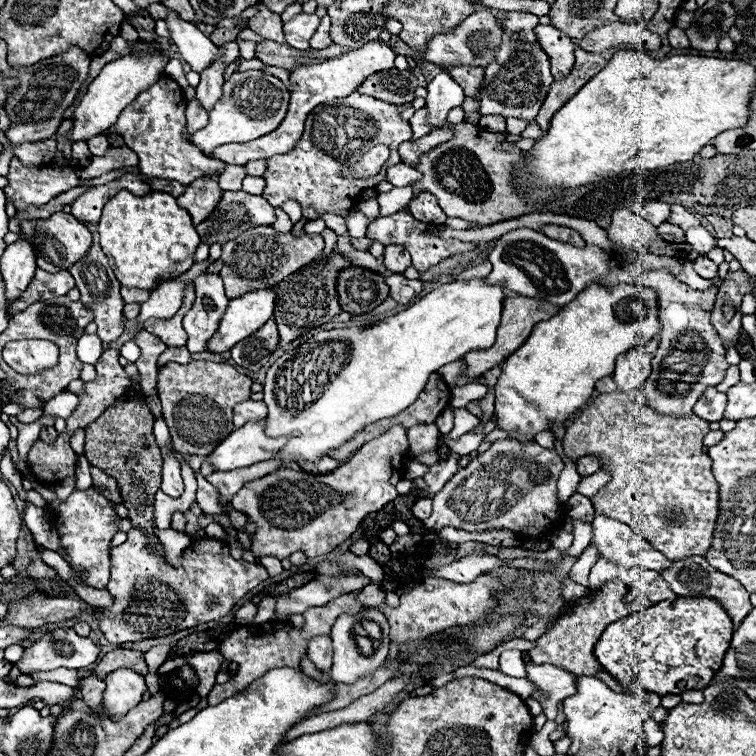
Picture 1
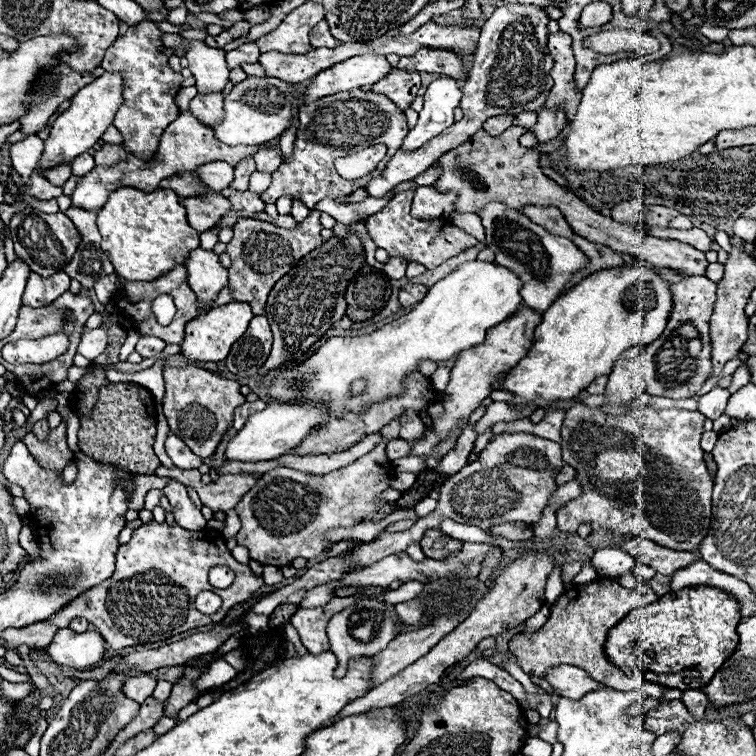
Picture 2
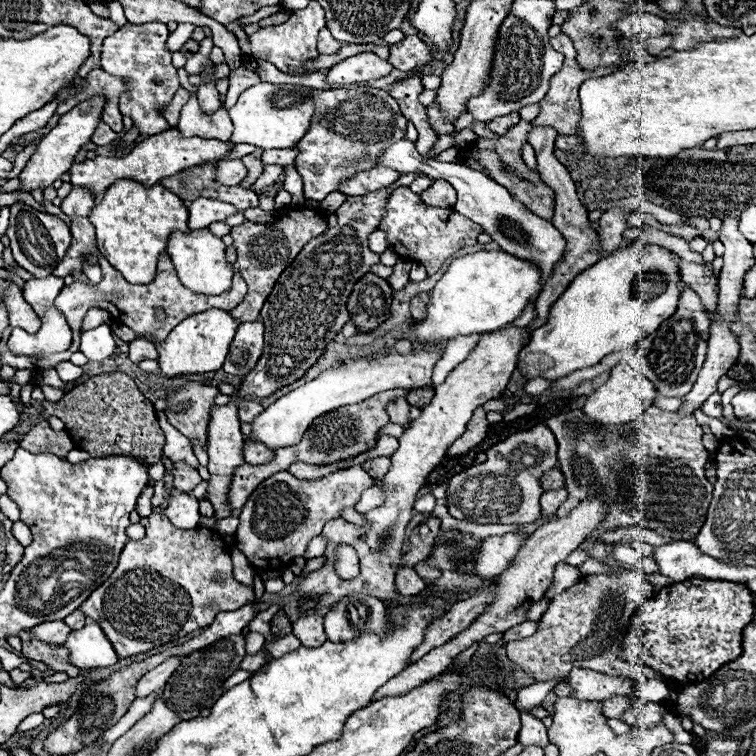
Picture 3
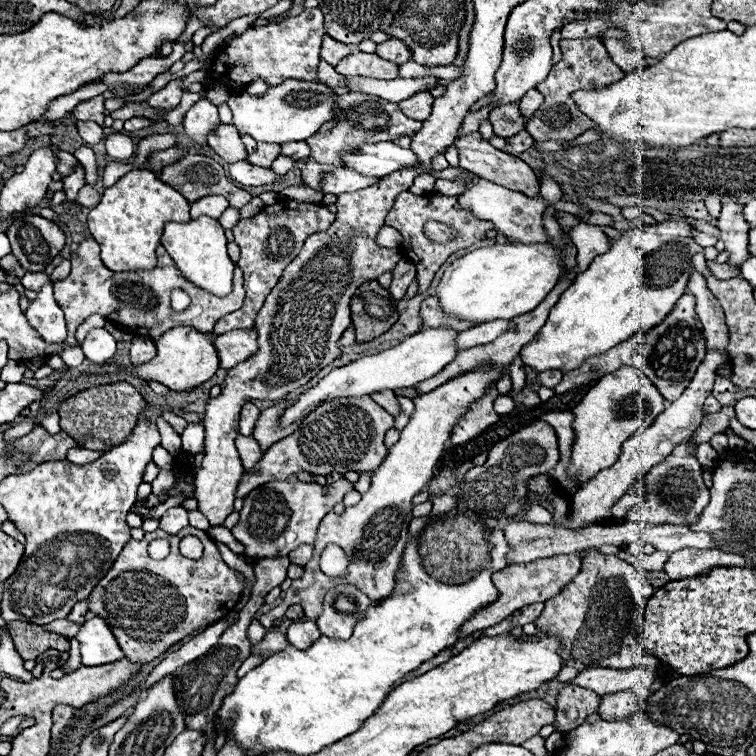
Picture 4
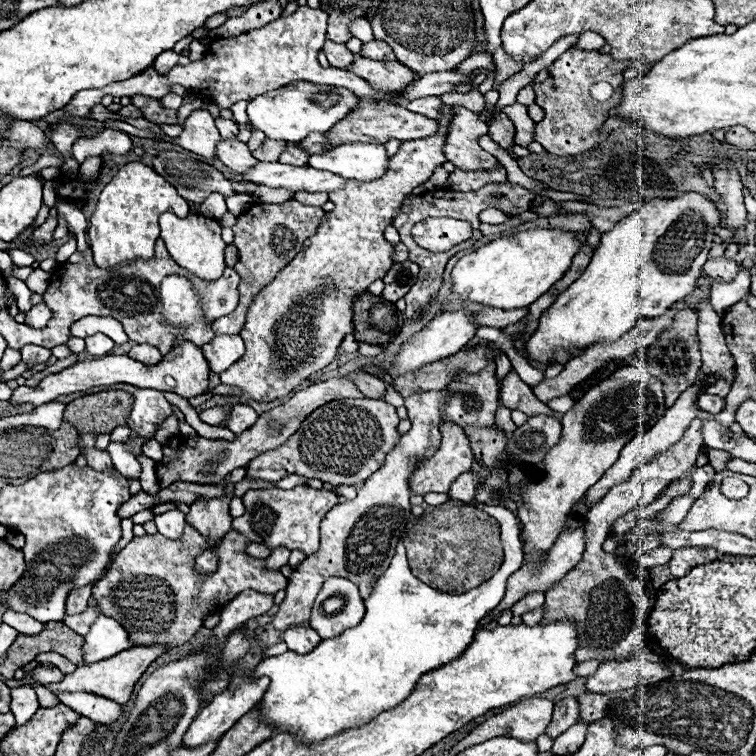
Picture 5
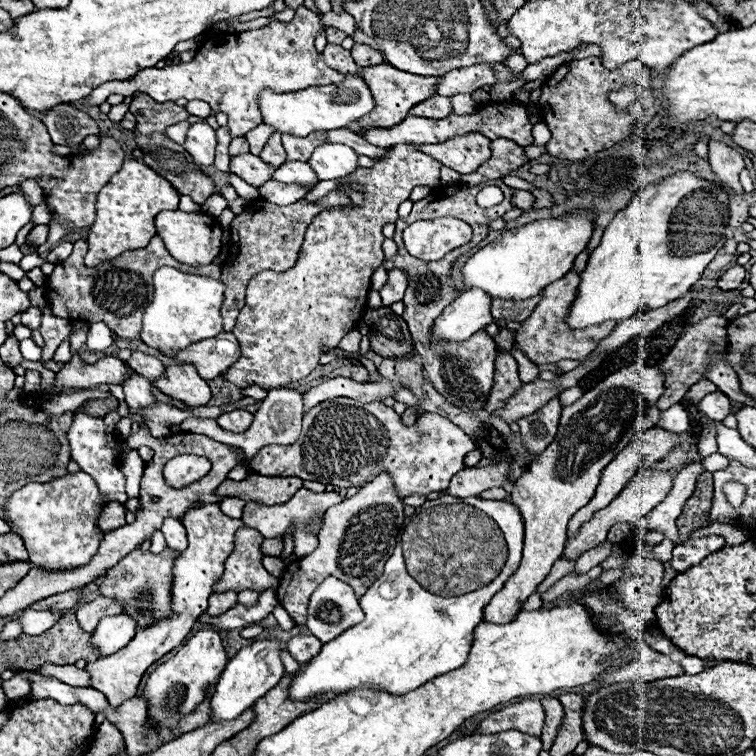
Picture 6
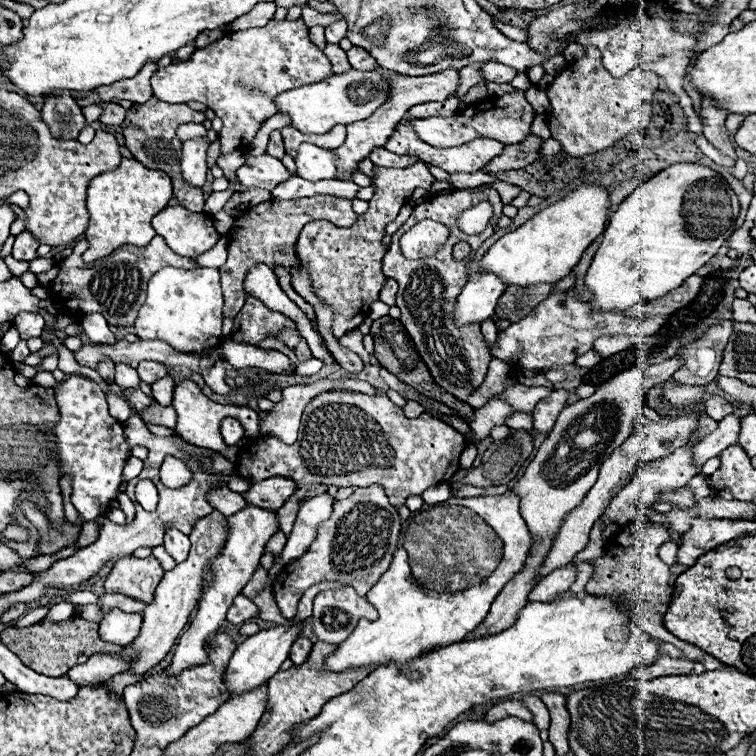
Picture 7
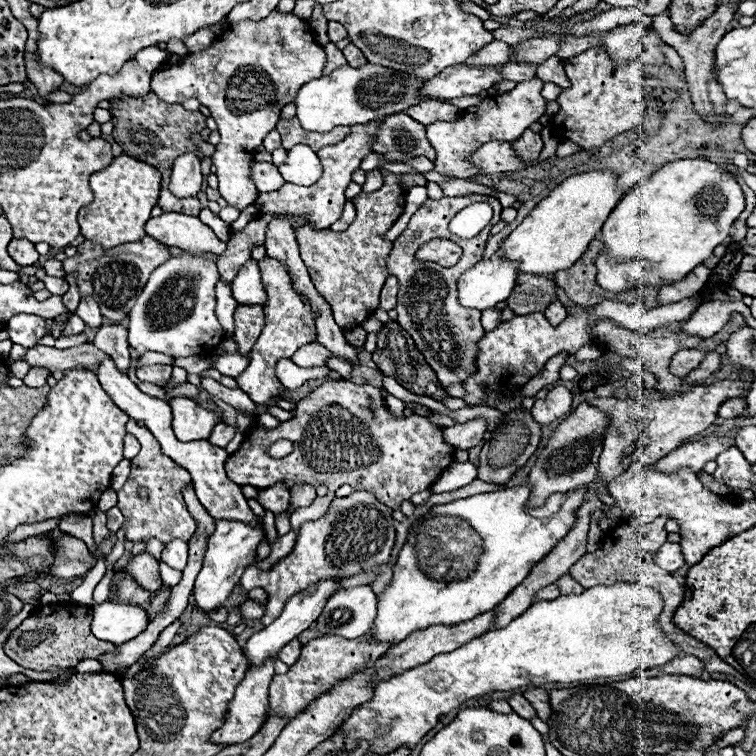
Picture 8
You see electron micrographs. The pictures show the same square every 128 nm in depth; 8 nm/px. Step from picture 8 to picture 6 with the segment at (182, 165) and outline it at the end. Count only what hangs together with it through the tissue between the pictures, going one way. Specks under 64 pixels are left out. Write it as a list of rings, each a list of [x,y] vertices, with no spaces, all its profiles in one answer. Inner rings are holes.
[[[196,122],[188,128],[184,148],[194,158],[196,166],[200,170],[204,170],[206,166],[210,166],[214,162],[216,132],[210,128],[208,122]]]

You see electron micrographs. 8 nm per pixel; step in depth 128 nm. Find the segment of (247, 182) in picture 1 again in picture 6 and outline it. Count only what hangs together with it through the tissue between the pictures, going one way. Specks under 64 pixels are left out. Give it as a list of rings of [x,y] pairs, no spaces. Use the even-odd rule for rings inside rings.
[[[312,132],[312,136],[306,136],[304,140],[296,140],[296,136],[282,136],[284,148],[286,148],[286,160],[298,160],[308,162],[314,148],[324,144],[322,132]]]

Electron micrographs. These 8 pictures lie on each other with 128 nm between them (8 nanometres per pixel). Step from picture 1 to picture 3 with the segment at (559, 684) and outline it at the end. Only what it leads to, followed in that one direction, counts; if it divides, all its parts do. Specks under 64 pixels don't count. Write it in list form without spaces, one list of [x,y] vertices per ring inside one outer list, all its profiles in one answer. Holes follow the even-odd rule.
[[[572,668],[568,676],[572,698],[576,700],[606,700],[612,696],[628,696],[634,690],[634,680],[604,676],[586,668]]]

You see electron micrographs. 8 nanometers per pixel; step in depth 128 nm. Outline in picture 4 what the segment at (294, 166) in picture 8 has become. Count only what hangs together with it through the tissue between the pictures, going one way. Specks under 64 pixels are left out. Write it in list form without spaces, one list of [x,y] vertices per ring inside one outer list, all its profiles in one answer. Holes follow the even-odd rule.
[[[390,142],[364,144],[364,148],[356,152],[356,156],[344,156],[344,166],[366,172],[366,176],[382,176],[382,178],[396,170],[420,166],[418,156],[408,148],[392,144],[392,150],[394,152],[390,152]]]

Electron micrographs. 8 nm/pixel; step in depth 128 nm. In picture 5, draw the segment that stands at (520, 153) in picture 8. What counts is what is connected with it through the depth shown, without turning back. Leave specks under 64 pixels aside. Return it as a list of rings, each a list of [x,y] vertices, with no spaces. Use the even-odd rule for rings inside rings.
[[[496,112],[490,120],[488,120],[488,134],[492,136],[492,140],[496,140],[502,148],[508,148],[514,144],[514,124],[512,120],[504,114],[504,112]],[[456,168],[448,182],[446,188],[448,190],[456,190],[456,192],[472,192],[478,190],[490,182],[494,184],[502,184],[506,180],[506,170],[504,168],[494,168],[494,170],[474,170],[474,172],[466,172]]]

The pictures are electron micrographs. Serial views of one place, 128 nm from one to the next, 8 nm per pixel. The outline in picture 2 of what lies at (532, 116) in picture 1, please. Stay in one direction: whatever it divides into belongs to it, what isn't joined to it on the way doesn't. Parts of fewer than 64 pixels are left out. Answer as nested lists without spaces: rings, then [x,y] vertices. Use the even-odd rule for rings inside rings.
[[[506,4],[494,10],[494,14],[482,26],[478,50],[474,54],[468,80],[462,86],[464,96],[460,104],[464,110],[464,118],[460,122],[454,122],[452,128],[446,128],[442,134],[428,140],[414,152],[406,152],[400,148],[388,162],[388,168],[382,172],[382,176],[372,178],[366,186],[372,198],[382,198],[396,184],[422,174],[426,168],[430,168],[432,162],[448,152],[448,148],[456,148],[456,144],[462,144],[466,138],[474,136],[482,128],[484,120],[498,114],[514,116],[522,112],[538,112],[544,106],[554,84],[550,78],[550,68],[554,60],[546,46],[546,18],[548,16],[544,14],[544,8],[532,4]]]

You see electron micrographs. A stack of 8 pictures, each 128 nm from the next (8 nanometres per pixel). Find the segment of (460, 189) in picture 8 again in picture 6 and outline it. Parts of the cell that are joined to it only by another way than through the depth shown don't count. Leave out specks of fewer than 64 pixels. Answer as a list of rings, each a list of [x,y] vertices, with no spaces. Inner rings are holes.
[[[518,190],[518,192],[514,192],[512,204],[514,204],[516,208],[522,208],[524,212],[530,212],[530,210],[534,210],[534,196],[532,196],[530,192]]]

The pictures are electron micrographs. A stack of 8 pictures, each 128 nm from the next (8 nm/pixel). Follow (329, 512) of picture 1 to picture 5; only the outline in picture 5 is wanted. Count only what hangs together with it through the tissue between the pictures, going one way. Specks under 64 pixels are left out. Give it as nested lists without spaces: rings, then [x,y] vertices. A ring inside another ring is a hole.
[[[276,486],[248,490],[242,496],[246,506],[246,514],[234,520],[234,530],[240,534],[272,534],[272,550],[288,544],[278,538],[278,534],[286,534],[290,538],[290,550],[304,550],[306,554],[314,554],[320,546],[318,526],[324,514],[336,506],[338,494],[334,490],[314,490],[310,486],[296,486],[292,490],[282,490]]]

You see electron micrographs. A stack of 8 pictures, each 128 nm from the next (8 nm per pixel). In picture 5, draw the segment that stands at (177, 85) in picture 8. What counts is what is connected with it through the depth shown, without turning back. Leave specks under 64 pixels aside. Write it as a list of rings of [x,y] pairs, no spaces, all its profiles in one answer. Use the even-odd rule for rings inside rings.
[[[300,6],[292,16],[278,18],[262,28],[244,32],[240,36],[218,38],[218,40],[210,42],[206,56],[202,60],[190,62],[186,66],[176,64],[166,76],[162,76],[154,68],[150,68],[148,72],[136,74],[136,76],[122,80],[122,82],[112,82],[112,84],[98,88],[98,90],[96,88],[94,90],[80,90],[64,106],[64,112],[68,116],[84,118],[92,110],[94,104],[100,104],[100,100],[106,94],[112,94],[118,98],[136,96],[136,94],[150,96],[150,98],[162,98],[164,94],[170,92],[172,84],[182,84],[186,90],[198,92],[206,100],[214,100],[216,104],[220,104],[220,108],[230,108],[232,104],[236,104],[240,100],[252,100],[256,94],[264,94],[268,90],[280,88],[292,80],[308,80],[308,82],[316,82],[316,84],[346,88],[360,98],[366,96],[366,98],[386,100],[386,102],[406,106],[408,102],[412,102],[416,98],[440,96],[446,92],[454,92],[456,84],[470,80],[470,74],[462,76],[462,74],[454,74],[454,72],[446,70],[446,72],[432,72],[432,74],[420,76],[418,80],[414,80],[410,86],[406,86],[396,96],[388,94],[388,92],[378,92],[364,78],[360,78],[348,70],[340,70],[340,68],[332,68],[332,66],[322,68],[317,56],[324,45],[324,40],[326,40],[326,12],[322,12],[320,8],[314,10],[308,6]]]

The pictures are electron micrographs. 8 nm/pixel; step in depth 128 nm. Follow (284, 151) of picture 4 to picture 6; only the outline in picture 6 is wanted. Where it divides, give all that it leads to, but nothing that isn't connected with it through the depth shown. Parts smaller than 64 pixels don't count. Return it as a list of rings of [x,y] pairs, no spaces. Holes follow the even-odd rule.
[[[340,128],[336,132],[324,132],[324,138],[326,138],[328,144],[348,144],[350,148],[354,148],[362,156],[372,156],[372,158],[378,156],[378,158],[382,158],[386,154],[384,148],[368,144],[362,136],[358,136],[356,132],[348,130],[348,128]]]

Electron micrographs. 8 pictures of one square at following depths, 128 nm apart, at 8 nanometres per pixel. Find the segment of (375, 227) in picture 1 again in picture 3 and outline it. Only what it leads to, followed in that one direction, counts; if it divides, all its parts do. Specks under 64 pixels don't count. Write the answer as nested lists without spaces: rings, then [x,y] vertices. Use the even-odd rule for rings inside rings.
[[[402,186],[392,192],[392,196],[388,198],[386,214],[378,224],[378,230],[386,232],[388,248],[394,254],[398,254],[406,260],[422,262],[428,270],[428,276],[436,274],[440,270],[440,266],[444,264],[444,260],[450,258],[460,248],[477,244],[478,234],[484,232],[476,222],[460,216],[452,208],[424,206],[420,202],[420,196],[414,194],[408,186]]]

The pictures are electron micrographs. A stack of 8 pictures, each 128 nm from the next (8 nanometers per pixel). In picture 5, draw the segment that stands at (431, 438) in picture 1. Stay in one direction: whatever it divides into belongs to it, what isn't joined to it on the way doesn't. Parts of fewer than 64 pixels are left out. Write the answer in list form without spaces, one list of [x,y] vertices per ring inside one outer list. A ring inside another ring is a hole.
[[[356,376],[354,384],[358,386],[358,390],[368,396],[368,398],[376,398],[376,400],[384,400],[386,394],[386,384],[384,380],[376,380],[372,376]]]

